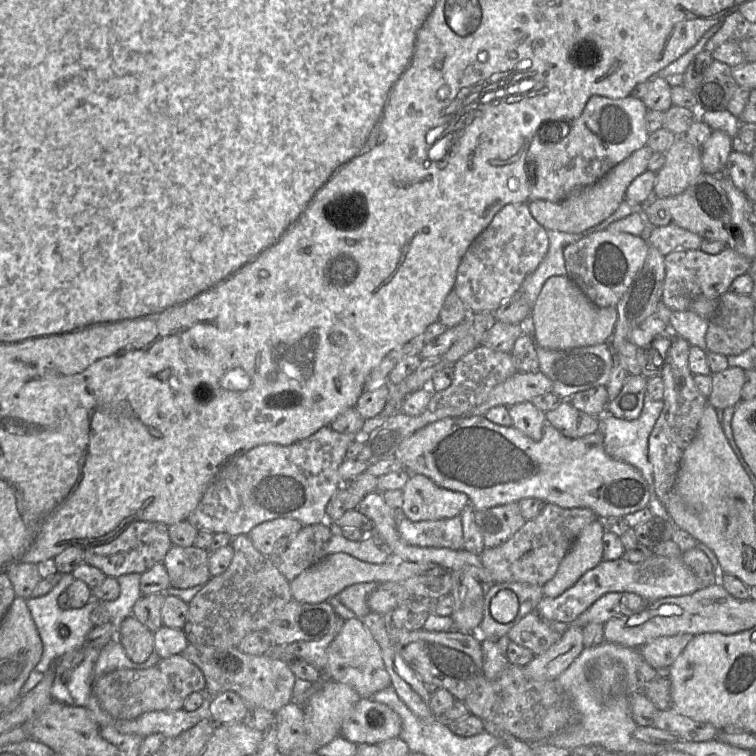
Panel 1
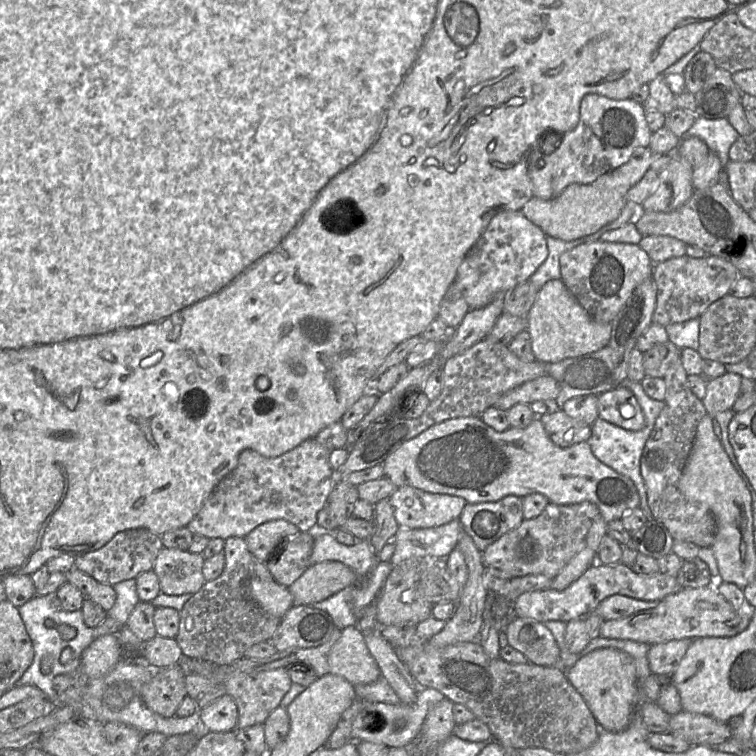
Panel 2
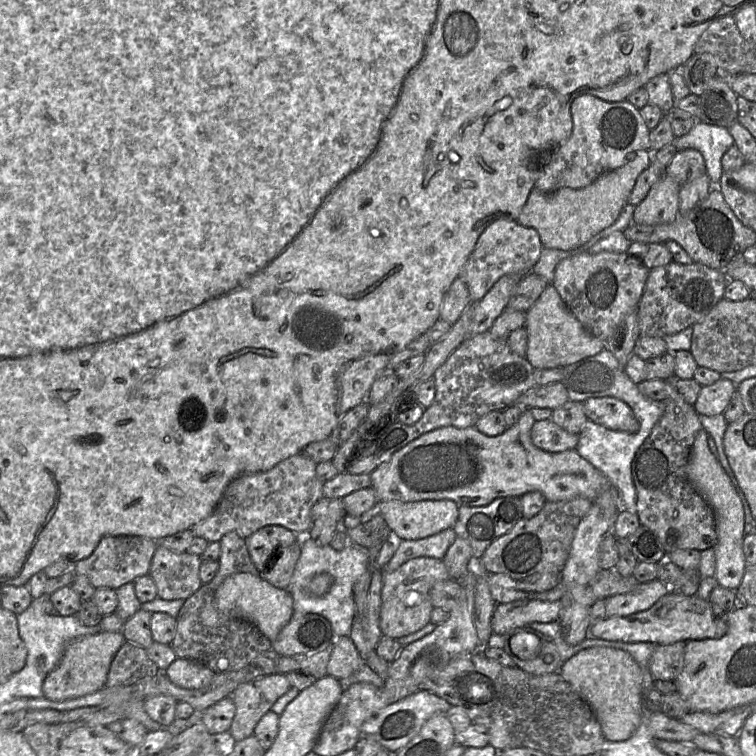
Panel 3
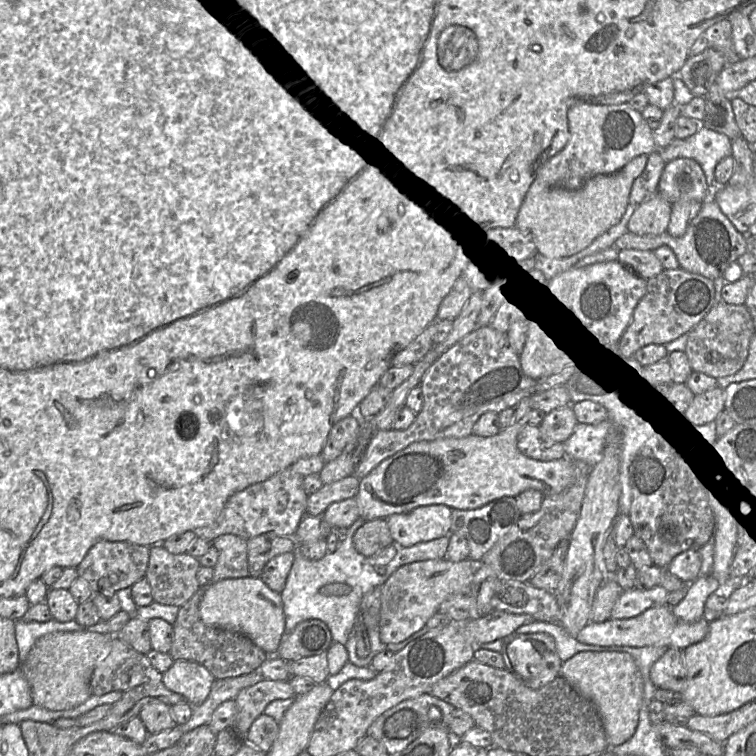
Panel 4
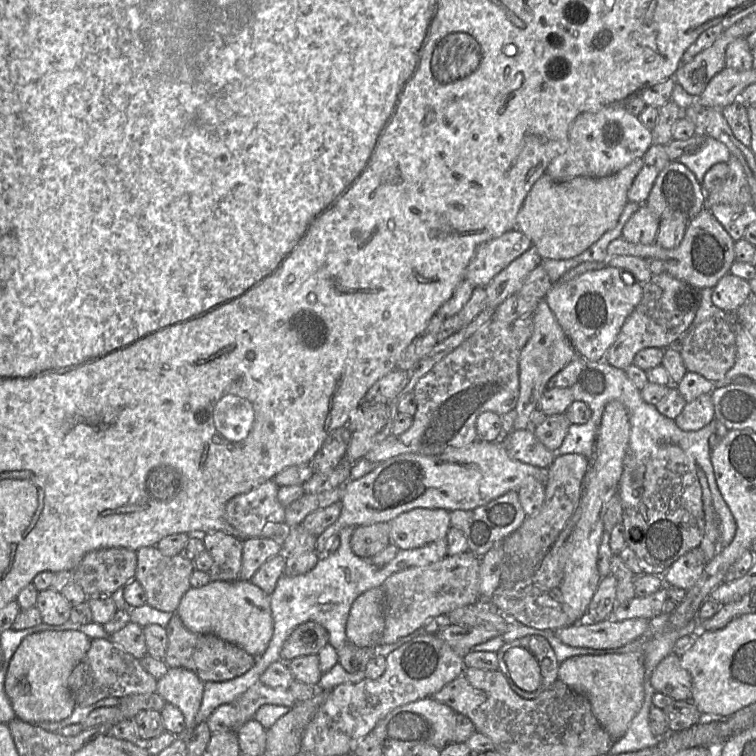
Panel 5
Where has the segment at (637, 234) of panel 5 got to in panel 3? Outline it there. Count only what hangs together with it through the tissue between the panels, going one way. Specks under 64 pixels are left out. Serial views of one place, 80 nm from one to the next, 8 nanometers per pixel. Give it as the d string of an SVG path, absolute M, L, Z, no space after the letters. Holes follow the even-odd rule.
M662 173L646 197L635 206L632 222L658 225L674 221L679 213L680 187L674 179Z

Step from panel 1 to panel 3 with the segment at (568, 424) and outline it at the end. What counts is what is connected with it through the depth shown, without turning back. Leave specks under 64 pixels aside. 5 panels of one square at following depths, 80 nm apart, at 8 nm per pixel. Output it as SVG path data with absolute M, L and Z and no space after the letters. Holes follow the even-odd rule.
M549 418L533 424L531 439L536 447L546 452L556 453L575 449L579 435L566 431Z

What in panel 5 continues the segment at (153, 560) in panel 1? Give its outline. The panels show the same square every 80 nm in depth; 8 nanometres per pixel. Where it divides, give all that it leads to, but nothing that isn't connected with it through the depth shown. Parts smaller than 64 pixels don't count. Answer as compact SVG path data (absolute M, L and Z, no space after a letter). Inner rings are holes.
M126 548L88 552L74 569L74 581L88 597L108 596L134 579L137 554Z

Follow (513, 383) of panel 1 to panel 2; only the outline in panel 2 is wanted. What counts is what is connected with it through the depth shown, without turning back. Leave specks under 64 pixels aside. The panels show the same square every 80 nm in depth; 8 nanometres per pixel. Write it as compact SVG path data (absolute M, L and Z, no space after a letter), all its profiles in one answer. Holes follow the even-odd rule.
M545 375L527 381L502 395L494 407L507 411L516 404L531 404L535 401L556 399L560 392L558 382Z

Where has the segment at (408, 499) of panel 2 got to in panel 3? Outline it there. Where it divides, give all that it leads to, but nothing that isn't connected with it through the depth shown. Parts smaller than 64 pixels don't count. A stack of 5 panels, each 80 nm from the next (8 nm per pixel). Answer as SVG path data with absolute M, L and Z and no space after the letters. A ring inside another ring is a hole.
M452 500L378 502L376 511L383 516L396 540L416 540L453 527L459 505Z

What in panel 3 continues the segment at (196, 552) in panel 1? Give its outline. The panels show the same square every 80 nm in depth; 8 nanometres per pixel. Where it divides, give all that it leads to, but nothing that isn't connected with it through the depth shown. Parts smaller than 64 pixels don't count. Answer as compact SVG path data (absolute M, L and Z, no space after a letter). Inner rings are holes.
M158 545L152 558L149 575L163 600L188 599L201 586L201 556L188 552L176 553Z

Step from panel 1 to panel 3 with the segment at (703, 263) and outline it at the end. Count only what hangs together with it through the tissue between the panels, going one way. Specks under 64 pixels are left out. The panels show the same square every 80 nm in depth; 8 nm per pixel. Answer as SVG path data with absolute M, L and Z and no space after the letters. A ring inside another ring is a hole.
M671 261L651 269L637 307L640 336L663 338L693 326L724 297L728 282L724 270L713 269L701 263L680 264Z

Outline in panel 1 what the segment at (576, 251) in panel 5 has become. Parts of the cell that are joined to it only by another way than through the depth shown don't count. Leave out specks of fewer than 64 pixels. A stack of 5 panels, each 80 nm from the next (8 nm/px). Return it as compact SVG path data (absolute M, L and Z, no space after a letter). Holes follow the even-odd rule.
M644 146L613 167L596 183L579 188L568 195L563 201L531 200L528 207L533 218L546 230L566 233L581 233L594 227L612 215L625 198L630 183L644 173L653 151Z

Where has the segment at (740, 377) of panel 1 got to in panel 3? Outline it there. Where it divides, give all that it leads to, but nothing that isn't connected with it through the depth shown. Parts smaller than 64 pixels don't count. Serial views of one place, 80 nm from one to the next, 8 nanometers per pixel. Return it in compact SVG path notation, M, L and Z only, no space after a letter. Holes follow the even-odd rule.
M722 377L712 385L703 386L693 404L696 412L700 416L722 414L730 403L736 386L732 381Z

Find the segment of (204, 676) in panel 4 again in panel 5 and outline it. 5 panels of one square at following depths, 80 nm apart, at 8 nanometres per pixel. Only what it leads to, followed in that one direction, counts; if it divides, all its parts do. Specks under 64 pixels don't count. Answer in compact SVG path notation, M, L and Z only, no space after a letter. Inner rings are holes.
M169 668L167 673L158 679L156 692L178 707L184 715L185 726L193 730L195 717L202 704L204 682L192 671L185 668Z

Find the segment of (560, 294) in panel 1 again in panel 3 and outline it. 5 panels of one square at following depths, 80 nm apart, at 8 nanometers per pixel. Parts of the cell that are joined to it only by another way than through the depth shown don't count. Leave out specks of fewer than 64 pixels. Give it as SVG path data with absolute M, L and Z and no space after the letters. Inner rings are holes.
M549 284L526 312L527 351L525 358L538 369L564 368L605 349L605 341L588 333L569 311L559 293Z

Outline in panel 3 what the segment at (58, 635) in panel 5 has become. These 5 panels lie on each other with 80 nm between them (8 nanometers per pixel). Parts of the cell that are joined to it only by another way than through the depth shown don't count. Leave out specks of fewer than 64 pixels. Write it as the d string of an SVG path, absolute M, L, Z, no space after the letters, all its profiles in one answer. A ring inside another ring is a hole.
M100 632L71 640L58 666L49 672L44 680L43 697L53 701L64 701L102 689L107 680L111 662L125 642L122 632Z

